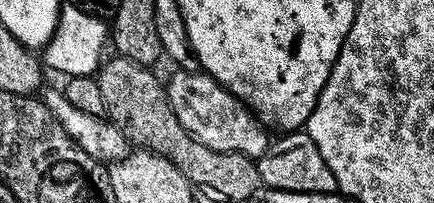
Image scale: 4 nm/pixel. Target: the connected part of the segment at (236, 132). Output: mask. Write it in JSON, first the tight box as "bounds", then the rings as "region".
{"bounds":[166,68,270,160],"region":[[[179,68],[166,78],[170,108],[186,132],[190,132],[206,148],[218,152],[241,154],[253,160],[262,157],[270,144],[269,131],[256,119],[256,115],[238,101],[218,80],[203,72],[186,72]]]}

